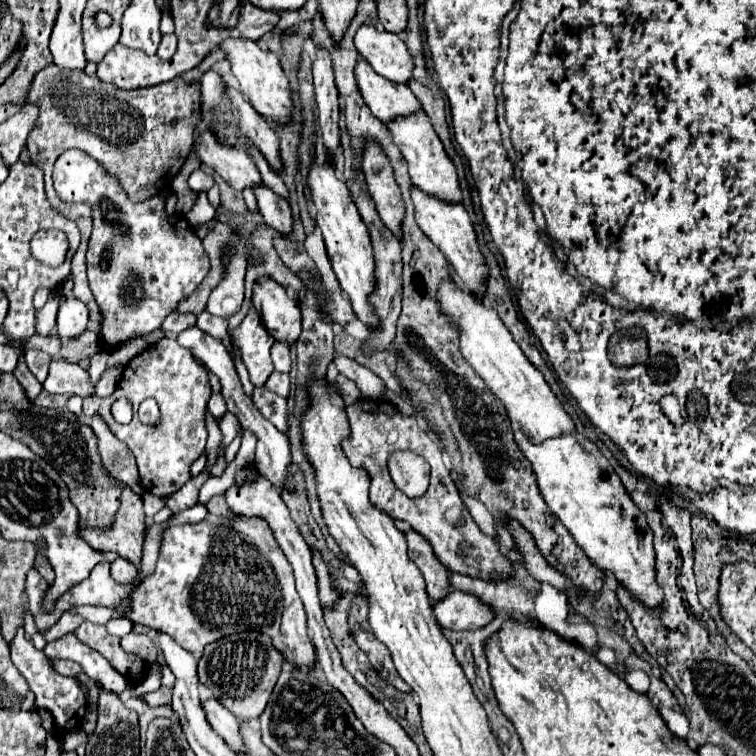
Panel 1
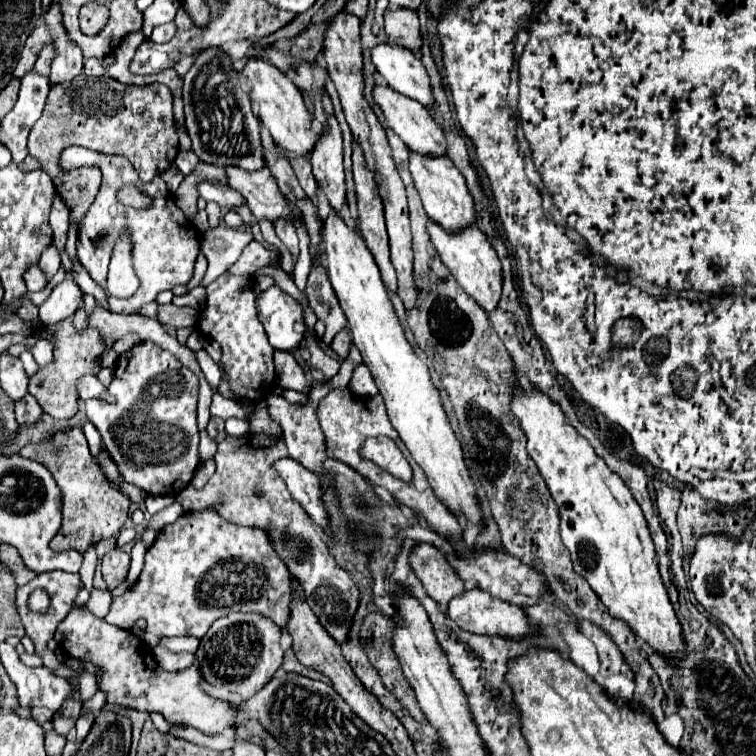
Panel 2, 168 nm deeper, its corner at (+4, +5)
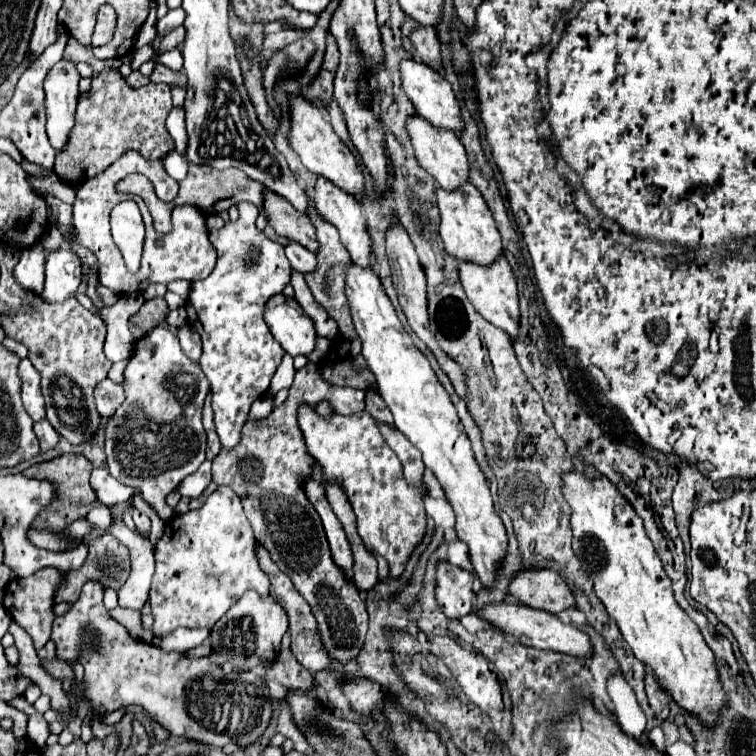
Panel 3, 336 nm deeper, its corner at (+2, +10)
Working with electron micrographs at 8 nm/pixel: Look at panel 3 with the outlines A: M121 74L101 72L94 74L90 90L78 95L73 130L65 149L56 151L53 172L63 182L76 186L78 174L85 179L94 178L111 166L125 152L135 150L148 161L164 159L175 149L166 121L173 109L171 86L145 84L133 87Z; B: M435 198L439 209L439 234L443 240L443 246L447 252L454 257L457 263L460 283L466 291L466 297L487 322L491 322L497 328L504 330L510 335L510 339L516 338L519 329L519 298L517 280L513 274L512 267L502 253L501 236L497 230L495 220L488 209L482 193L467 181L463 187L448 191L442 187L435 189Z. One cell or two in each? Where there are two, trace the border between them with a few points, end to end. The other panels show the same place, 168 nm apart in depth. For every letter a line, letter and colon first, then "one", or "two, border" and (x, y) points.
A: one
B: two, border (502, 255), (499, 255), (488, 264), (478, 264), (474, 261), (454, 258)

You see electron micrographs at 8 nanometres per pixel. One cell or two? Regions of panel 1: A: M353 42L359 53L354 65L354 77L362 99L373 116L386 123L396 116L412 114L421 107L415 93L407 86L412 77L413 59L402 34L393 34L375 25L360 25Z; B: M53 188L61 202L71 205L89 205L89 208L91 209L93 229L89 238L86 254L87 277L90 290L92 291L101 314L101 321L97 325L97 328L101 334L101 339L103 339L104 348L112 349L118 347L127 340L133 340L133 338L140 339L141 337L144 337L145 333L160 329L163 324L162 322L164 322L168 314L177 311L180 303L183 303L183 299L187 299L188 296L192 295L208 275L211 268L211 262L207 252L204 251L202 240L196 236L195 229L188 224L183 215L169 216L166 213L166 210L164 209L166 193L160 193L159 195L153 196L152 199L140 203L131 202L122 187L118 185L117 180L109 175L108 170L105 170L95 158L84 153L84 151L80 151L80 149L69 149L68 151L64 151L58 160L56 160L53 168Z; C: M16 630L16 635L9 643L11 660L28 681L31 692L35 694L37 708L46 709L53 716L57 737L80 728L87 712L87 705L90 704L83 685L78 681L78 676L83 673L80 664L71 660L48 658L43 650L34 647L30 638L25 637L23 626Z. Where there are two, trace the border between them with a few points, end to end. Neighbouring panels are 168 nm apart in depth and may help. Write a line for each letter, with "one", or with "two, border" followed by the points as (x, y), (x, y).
A: two, border (359, 56), (362, 56), (381, 75), (406, 85)
B: one
C: two, border (52, 659), (51, 665), (57, 671), (64, 675), (74, 675), (77, 677)

